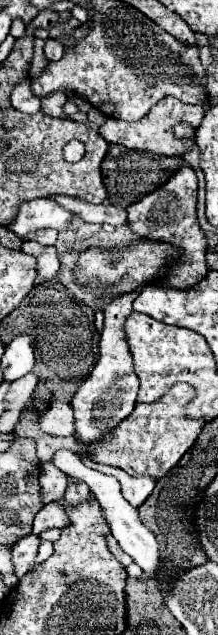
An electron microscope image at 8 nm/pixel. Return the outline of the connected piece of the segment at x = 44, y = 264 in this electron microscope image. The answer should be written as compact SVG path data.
M23 242L21 252L37 258L37 282L35 282L35 286L51 280L57 274L59 260L57 260L55 246L43 246L39 242Z

